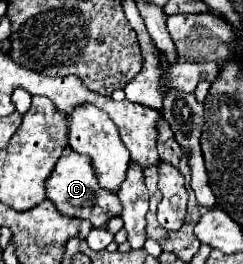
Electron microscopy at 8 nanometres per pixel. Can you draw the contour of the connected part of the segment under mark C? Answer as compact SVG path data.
M71 149L61 155L61 159L57 161L51 177L47 179L47 199L51 199L55 203L55 207L57 207L59 213L63 213L67 217L87 219L87 221L93 223L93 227L105 227L111 217L121 217L121 201L117 199L117 195L113 195L111 191L105 191L105 189L97 187L97 175L93 175L93 165L89 163L89 159L85 159L85 155L77 155Z

